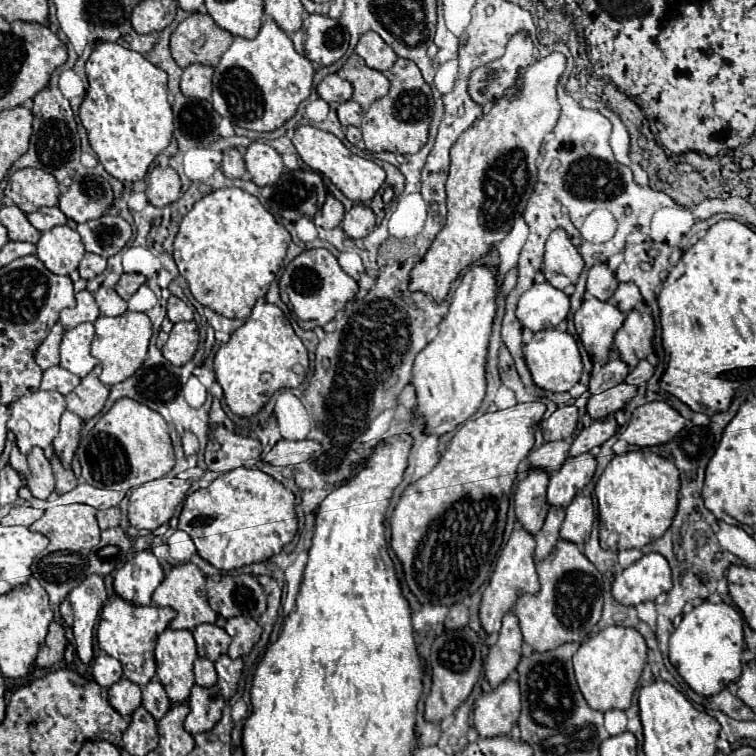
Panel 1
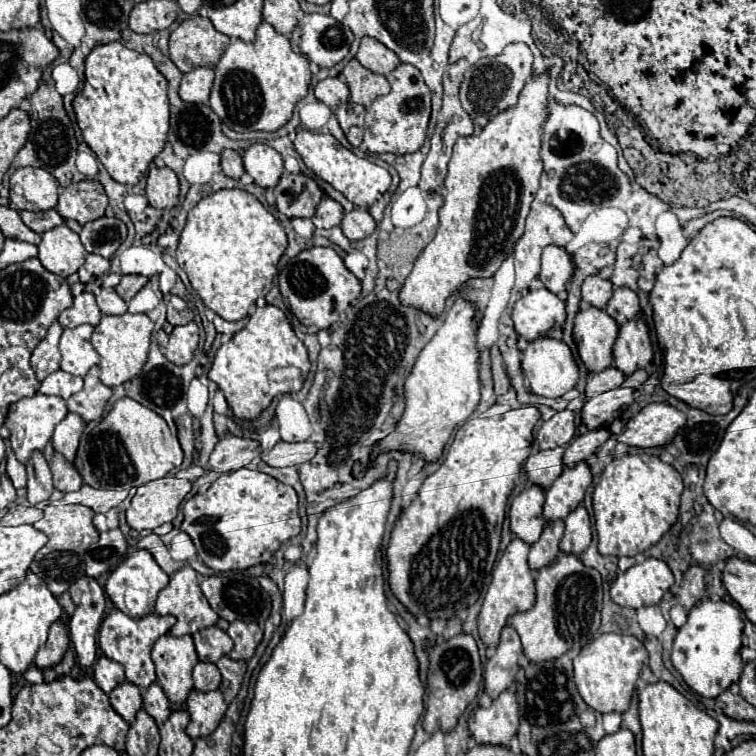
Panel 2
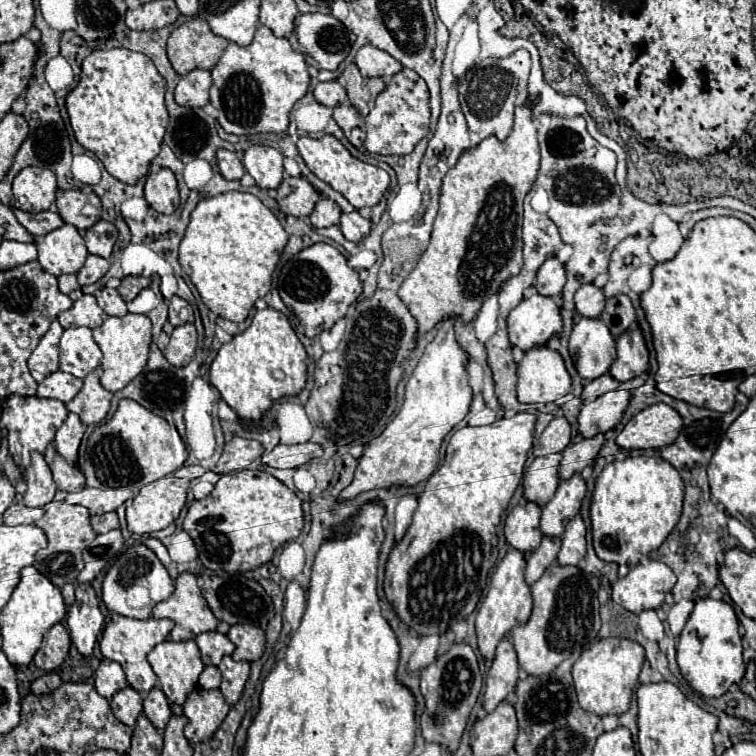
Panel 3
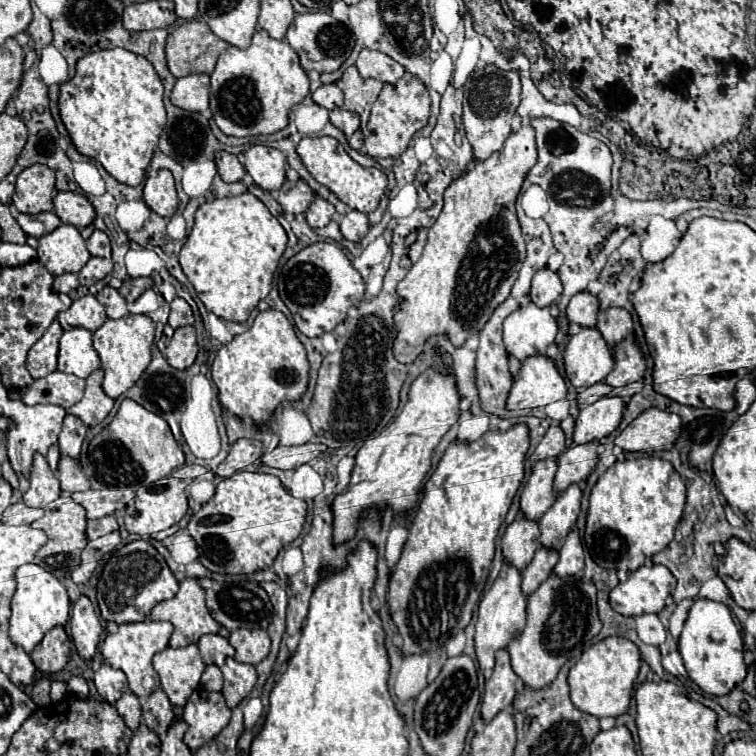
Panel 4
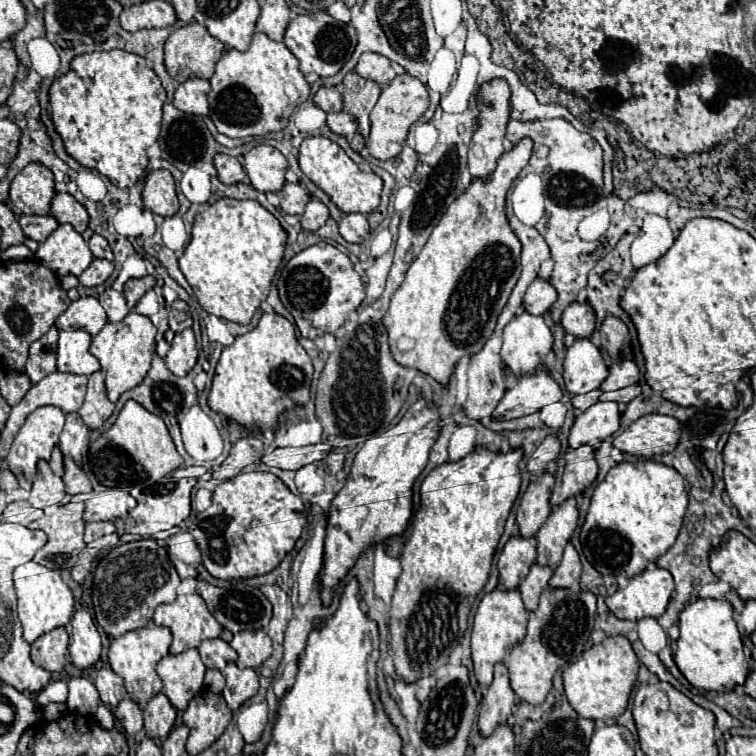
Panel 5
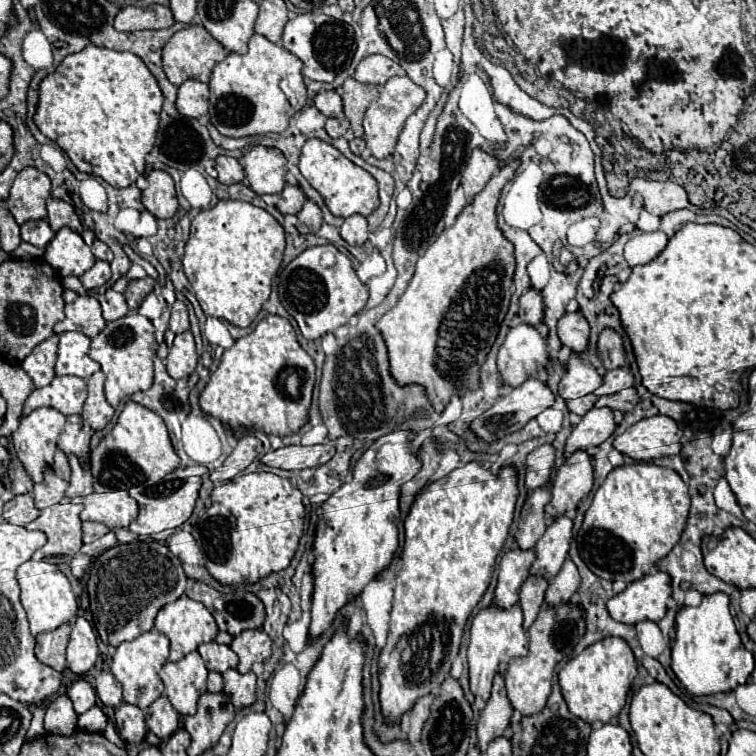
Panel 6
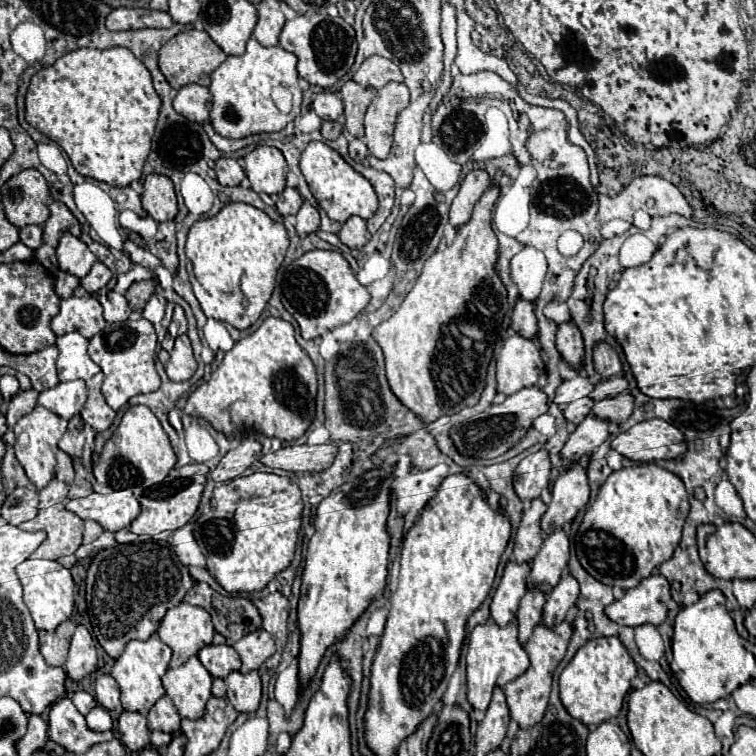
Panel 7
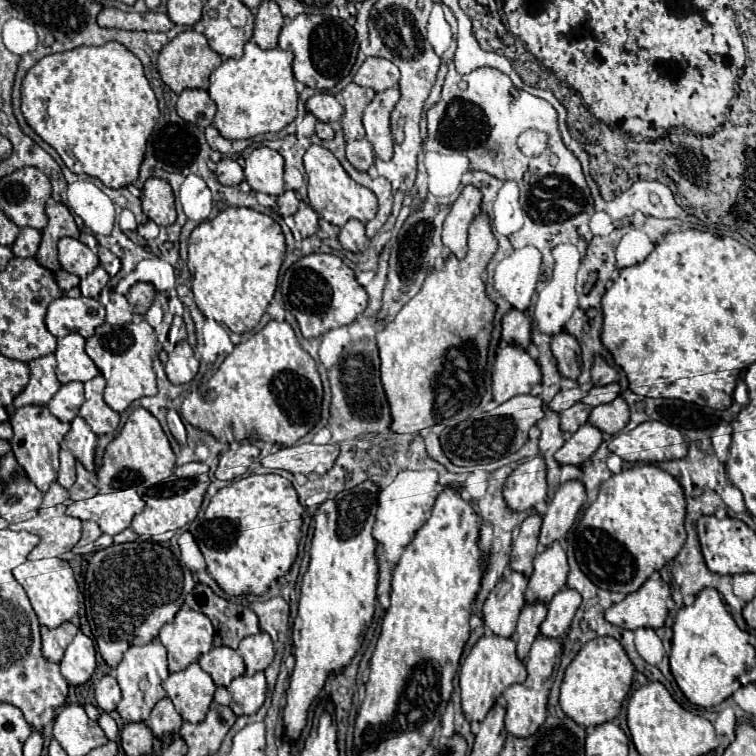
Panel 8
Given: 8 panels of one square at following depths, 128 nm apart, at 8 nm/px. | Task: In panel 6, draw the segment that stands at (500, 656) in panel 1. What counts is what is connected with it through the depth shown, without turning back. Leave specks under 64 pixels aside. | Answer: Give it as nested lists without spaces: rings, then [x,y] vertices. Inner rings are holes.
[[[496,674],[492,696],[478,718],[478,746],[482,752],[488,748],[488,744],[494,738],[504,734],[506,726],[510,724],[510,716],[512,716],[512,706],[506,696],[504,678],[502,674]]]

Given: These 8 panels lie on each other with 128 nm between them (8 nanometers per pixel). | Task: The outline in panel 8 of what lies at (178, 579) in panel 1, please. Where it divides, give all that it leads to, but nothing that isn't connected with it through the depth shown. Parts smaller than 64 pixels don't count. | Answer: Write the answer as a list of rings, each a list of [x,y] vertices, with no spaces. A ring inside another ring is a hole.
[[[184,604],[172,622],[164,624],[160,634],[158,634],[158,640],[166,646],[168,650],[168,670],[170,672],[178,672],[178,670],[184,670],[186,666],[190,666],[192,662],[198,660],[198,656],[208,652],[213,645],[213,638],[215,636],[215,630],[208,620],[206,614],[202,612],[194,612],[188,604]]]

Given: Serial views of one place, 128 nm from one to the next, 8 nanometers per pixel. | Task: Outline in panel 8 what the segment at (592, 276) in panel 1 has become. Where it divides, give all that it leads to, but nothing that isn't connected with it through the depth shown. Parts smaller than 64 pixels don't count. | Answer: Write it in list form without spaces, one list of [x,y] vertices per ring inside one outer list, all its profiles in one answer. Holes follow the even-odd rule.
[[[562,330],[560,334],[552,336],[552,352],[558,360],[560,374],[576,380],[578,374],[580,374],[580,356],[578,356],[580,346],[578,346],[578,340],[572,334]]]

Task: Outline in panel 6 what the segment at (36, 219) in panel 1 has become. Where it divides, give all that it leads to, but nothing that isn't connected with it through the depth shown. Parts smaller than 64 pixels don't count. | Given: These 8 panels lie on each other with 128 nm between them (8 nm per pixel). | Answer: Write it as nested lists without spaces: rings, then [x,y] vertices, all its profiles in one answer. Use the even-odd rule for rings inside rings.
[[[28,220],[20,226],[20,230],[22,230],[22,240],[38,248],[46,248],[46,244],[54,238],[54,232],[46,220]]]

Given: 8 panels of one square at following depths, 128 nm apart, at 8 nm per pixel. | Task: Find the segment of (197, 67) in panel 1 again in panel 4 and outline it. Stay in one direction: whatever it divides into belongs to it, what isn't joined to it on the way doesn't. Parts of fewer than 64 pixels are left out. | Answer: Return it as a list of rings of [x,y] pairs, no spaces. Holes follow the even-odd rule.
[[[188,74],[176,80],[170,100],[174,106],[182,110],[202,112],[208,108],[208,86],[210,86],[208,74]]]

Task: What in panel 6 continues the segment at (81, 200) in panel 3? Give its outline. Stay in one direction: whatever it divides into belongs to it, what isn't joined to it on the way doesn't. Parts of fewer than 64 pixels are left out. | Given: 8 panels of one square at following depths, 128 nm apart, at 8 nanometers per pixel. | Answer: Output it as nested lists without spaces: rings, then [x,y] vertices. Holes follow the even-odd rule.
[[[52,198],[48,202],[48,222],[50,222],[54,232],[58,232],[62,226],[68,226],[78,234],[82,232],[82,222],[80,222],[78,214],[74,212],[74,206],[64,202],[64,200]]]

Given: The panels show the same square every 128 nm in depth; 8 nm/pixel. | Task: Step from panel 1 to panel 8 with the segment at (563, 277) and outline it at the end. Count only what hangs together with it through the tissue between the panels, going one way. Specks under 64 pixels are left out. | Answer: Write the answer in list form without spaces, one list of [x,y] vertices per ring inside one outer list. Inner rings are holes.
[[[512,308],[504,318],[502,318],[502,338],[506,342],[520,344],[522,348],[528,348],[530,344],[530,318],[526,312]]]

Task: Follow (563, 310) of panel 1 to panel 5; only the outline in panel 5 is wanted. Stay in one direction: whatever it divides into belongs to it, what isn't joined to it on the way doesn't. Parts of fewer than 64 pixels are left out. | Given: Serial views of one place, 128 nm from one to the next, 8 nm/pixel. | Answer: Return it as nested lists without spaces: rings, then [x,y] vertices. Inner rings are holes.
[[[522,312],[504,328],[502,360],[516,374],[530,374],[552,350],[554,336],[542,316]]]

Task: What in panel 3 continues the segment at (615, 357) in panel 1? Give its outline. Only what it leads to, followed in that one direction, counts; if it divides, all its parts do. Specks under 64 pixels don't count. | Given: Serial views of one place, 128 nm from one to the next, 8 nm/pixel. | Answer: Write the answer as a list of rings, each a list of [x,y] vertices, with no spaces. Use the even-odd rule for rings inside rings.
[[[604,374],[600,378],[594,378],[590,382],[586,382],[584,386],[584,392],[582,392],[582,400],[584,402],[590,402],[590,400],[596,400],[598,396],[610,392],[610,390],[616,390],[620,386],[618,380],[614,380],[610,374]]]

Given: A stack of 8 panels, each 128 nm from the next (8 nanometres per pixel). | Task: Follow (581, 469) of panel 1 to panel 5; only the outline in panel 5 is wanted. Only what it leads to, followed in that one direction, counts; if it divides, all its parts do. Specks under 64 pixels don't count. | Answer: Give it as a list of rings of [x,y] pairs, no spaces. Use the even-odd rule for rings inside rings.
[[[568,498],[556,506],[542,528],[536,534],[538,540],[538,564],[556,568],[562,560],[564,546],[570,542],[570,536],[578,524],[578,506],[576,498]]]

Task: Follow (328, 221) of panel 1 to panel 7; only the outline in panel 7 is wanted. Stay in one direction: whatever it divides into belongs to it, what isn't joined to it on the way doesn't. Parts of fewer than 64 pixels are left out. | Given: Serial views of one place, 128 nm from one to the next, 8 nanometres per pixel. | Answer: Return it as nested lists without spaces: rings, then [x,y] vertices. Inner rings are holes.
[[[308,202],[302,204],[300,212],[296,214],[296,220],[298,220],[296,222],[296,233],[300,238],[304,238],[304,236],[308,236],[312,232],[318,232],[318,228],[320,228],[320,214]]]

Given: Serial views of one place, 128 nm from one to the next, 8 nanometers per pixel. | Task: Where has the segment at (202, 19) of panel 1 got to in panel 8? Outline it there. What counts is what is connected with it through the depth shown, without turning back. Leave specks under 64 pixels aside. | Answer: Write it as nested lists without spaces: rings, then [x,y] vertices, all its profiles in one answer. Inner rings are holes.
[[[186,30],[178,34],[174,40],[170,40],[162,50],[158,58],[158,72],[168,88],[172,88],[176,94],[180,94],[186,88],[208,88],[210,74],[222,64],[220,56],[208,46],[208,40],[204,34],[196,30]]]

